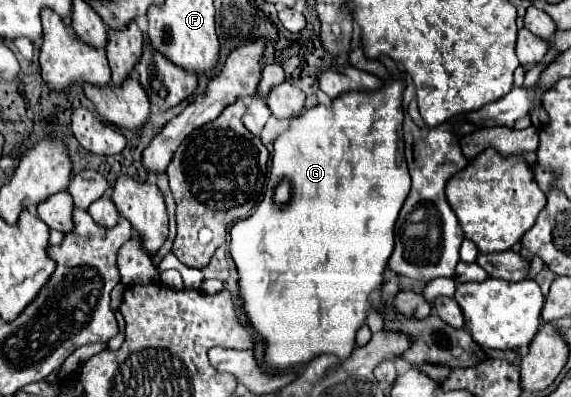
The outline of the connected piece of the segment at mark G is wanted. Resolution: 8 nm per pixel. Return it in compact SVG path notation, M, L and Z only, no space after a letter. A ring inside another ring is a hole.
M389 77L385 79L383 87L379 91L349 91L343 93L343 97L335 97L333 103L327 107L323 103L307 109L303 115L291 119L287 131L283 131L273 149L273 165L271 165L271 177L269 177L269 193L265 193L263 201L255 207L253 215L247 219L239 219L231 227L231 257L237 265L239 271L239 289L241 289L241 299L243 299L243 311L249 317L251 327L261 335L261 339L267 343L265 351L265 361L267 367L273 371L289 371L301 363L309 363L313 357L321 353L333 353L339 359L349 357L353 347L355 347L355 333L363 325L367 317L367 309L371 307L369 295L383 285L383 271L387 267L389 255L393 251L393 229L397 215L403 207L403 201L411 189L411 177L405 163L405 143L403 143L403 91L405 91L405 77L395 79ZM287 177L291 181L291 199L283 209L275 207L275 199L271 189L281 183L281 179Z

